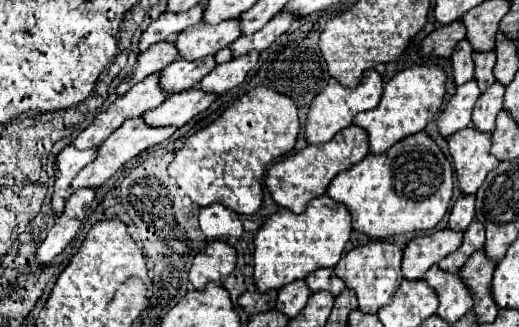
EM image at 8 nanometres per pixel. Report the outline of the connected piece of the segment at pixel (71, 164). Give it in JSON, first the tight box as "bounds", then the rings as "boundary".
{"bounds":[52,145,98,215],"boundary":[[[68,145],[62,153],[58,153],[56,157],[56,187],[54,187],[54,195],[52,195],[52,207],[54,213],[60,215],[66,203],[66,197],[70,193],[70,183],[76,177],[76,173],[86,167],[98,149],[76,149],[72,145]]]}

